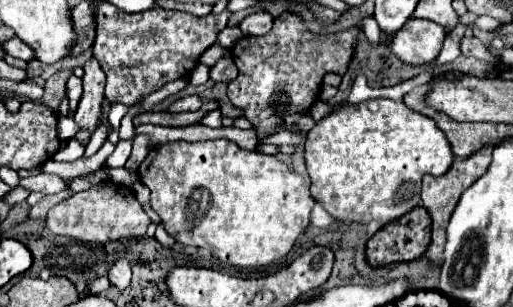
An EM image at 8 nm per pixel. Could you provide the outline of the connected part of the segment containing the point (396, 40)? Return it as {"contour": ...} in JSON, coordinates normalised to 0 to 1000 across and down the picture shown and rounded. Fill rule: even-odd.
{"contour":[[[797,55],[793,75],[750,127],[754,160],[789,205],[836,205],[852,192],[867,127],[867,94],[836,62]]]}

